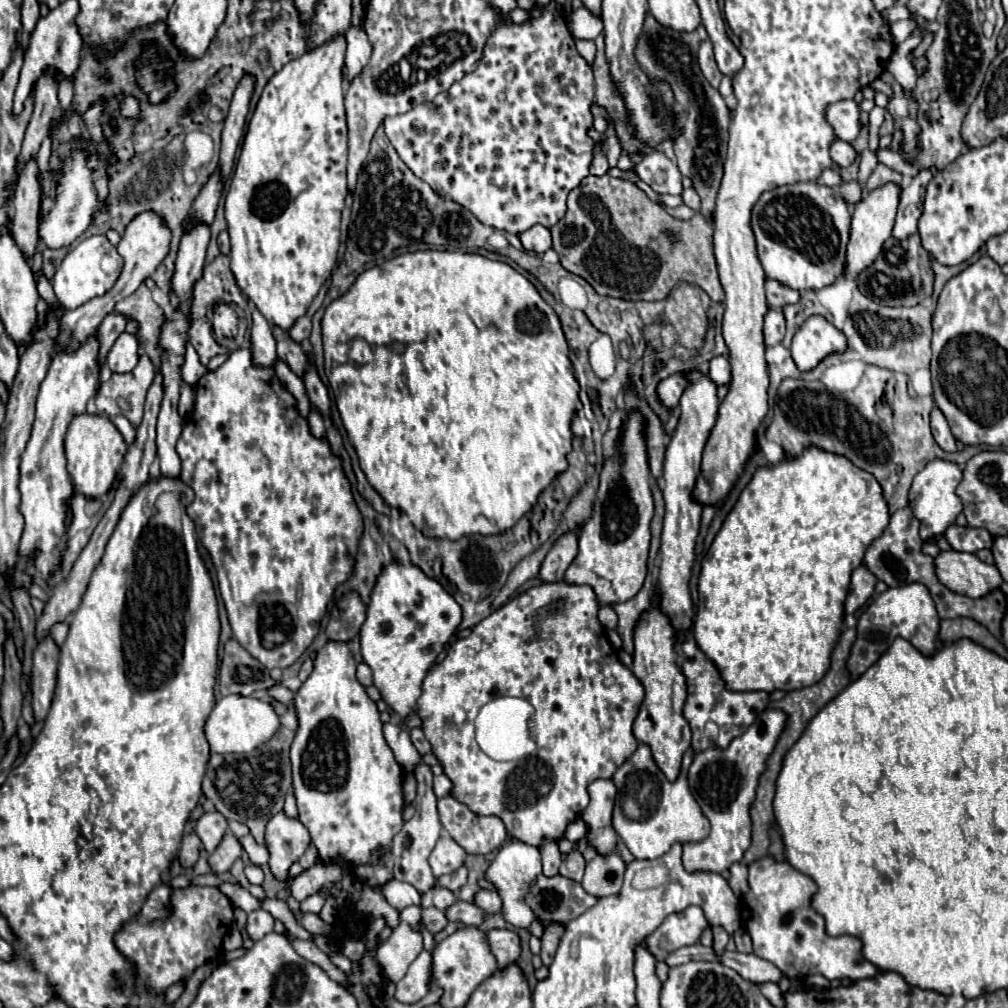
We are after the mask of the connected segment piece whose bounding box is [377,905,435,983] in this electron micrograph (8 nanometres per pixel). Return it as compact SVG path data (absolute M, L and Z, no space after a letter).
M411 905L411 907L403 909L399 927L393 929L393 933L385 941L381 941L381 945L377 947L377 959L383 967L383 973L393 983L403 979L403 975L407 973L407 967L421 953L423 941L425 941L427 951L431 951L435 947L433 935L429 931L423 933L423 939L421 939L421 933L415 931L415 925L419 919L421 919L419 905Z

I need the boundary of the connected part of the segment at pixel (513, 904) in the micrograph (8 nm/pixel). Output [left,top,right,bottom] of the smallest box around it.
[487,841,541,929]

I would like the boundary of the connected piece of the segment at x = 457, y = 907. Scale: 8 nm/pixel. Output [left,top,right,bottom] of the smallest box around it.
[445,901,485,927]

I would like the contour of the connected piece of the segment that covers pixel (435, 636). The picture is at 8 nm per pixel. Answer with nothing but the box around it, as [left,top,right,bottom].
[359,561,461,723]

